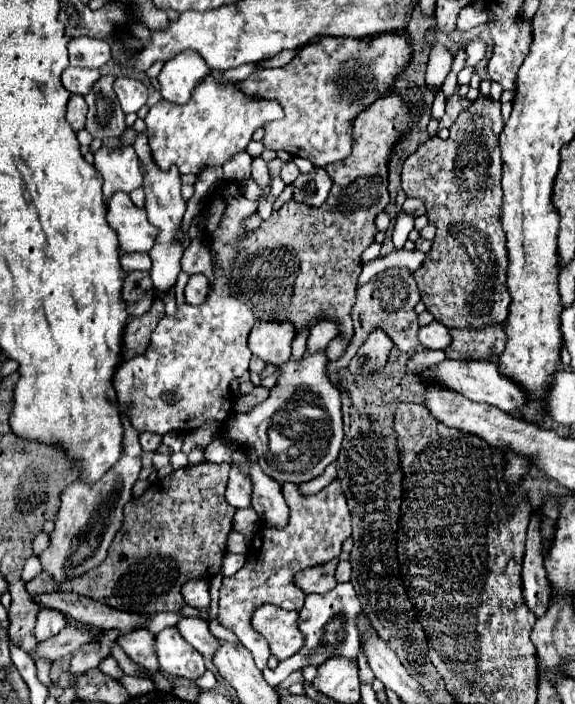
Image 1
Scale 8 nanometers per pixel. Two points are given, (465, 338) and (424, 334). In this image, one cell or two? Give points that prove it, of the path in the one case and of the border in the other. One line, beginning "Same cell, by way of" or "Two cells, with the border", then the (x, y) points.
Two cells, with the border (444, 350), (446, 350), (446, 347), (449, 347), (451, 343), (451, 337), (447, 328)

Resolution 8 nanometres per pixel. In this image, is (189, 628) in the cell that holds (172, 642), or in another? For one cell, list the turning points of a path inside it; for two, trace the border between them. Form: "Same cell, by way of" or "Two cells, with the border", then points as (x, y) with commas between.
Two cells, with the border (176, 626), (179, 634), (205, 658)

